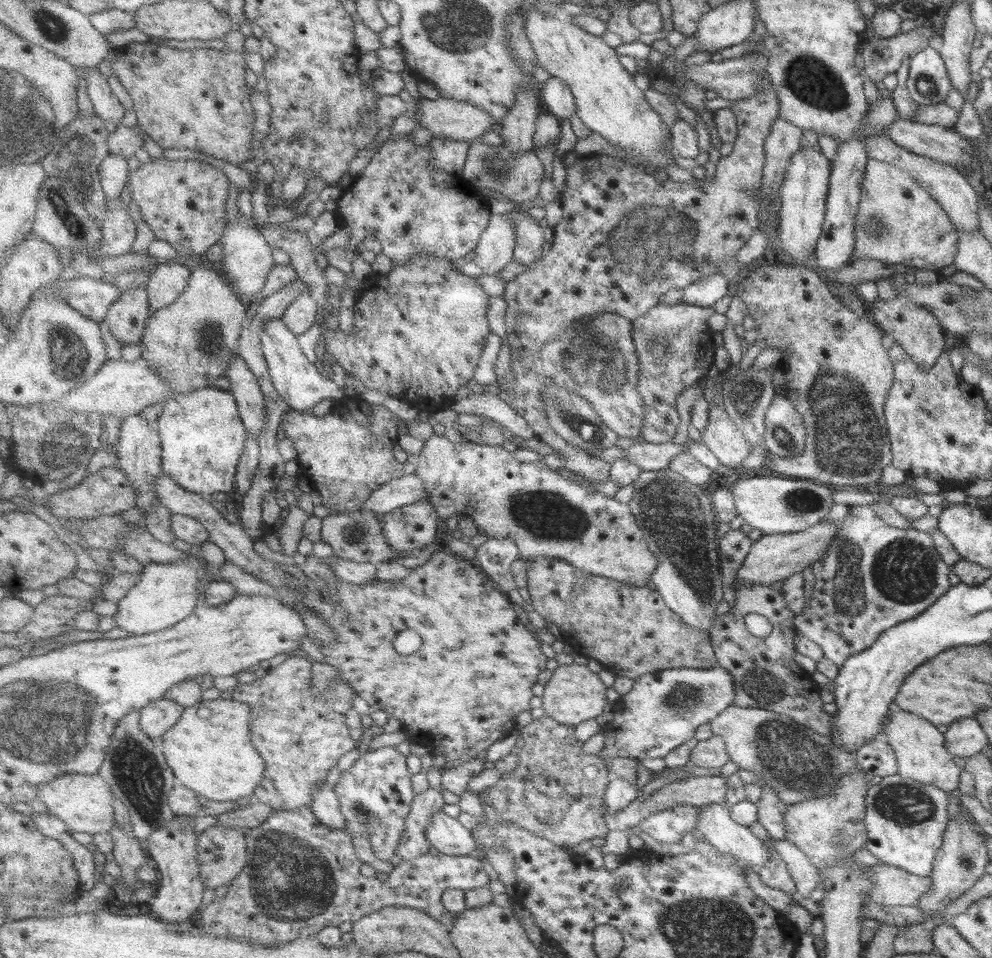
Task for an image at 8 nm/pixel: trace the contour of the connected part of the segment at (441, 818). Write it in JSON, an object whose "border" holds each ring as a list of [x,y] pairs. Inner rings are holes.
{"border":[[[438,812],[428,827],[428,836],[433,846],[444,854],[452,856],[476,856],[477,838],[459,817]]]}

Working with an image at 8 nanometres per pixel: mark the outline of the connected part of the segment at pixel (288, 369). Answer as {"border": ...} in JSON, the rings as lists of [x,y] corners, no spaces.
{"border":[[[275,318],[262,327],[262,342],[271,373],[279,393],[296,411],[312,410],[322,400],[344,398],[344,388],[331,377],[324,376],[316,363],[310,362],[300,346],[300,338],[285,324],[283,319]]]}

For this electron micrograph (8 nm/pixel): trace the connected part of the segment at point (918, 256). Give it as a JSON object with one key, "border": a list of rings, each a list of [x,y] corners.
{"border":[[[876,159],[866,163],[850,263],[857,258],[871,258],[884,264],[900,264],[938,272],[943,266],[955,262],[959,242],[949,216],[939,202],[924,188],[920,188],[908,173]]]}

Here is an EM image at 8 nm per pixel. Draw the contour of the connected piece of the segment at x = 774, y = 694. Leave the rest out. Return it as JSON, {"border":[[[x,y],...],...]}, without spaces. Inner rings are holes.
{"border":[[[742,586],[736,590],[736,604],[728,612],[721,613],[710,630],[718,665],[731,674],[736,686],[733,704],[744,708],[760,707],[794,719],[796,722],[815,730],[824,736],[833,736],[833,715],[822,709],[820,688],[794,661],[795,614],[786,608],[780,593],[770,586]],[[750,612],[766,616],[772,623],[772,632],[766,638],[758,638],[748,632],[744,617]]]}

